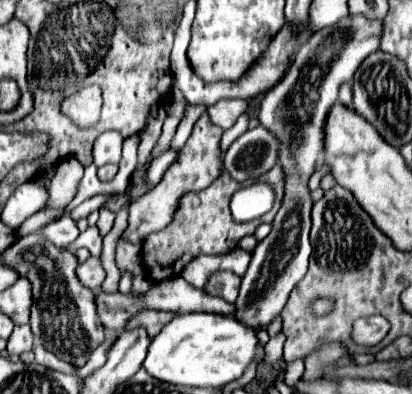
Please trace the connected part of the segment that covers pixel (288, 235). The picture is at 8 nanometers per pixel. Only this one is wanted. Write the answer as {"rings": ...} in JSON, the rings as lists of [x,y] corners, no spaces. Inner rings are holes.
{"rings":[[[344,17],[340,19],[336,25],[332,27],[324,27],[320,29],[316,35],[310,37],[308,43],[304,43],[296,55],[294,55],[294,63],[290,65],[286,77],[272,87],[266,97],[260,103],[260,123],[262,127],[270,129],[272,133],[276,133],[282,141],[282,151],[280,151],[280,165],[284,167],[286,173],[286,195],[282,201],[282,207],[272,223],[272,231],[266,239],[262,239],[256,249],[252,251],[252,261],[250,267],[246,271],[246,275],[242,277],[242,285],[240,285],[240,293],[236,299],[236,313],[232,313],[236,317],[236,321],[240,321],[242,325],[246,325],[248,329],[252,329],[254,333],[258,333],[260,329],[268,329],[268,325],[280,315],[280,311],[284,309],[290,291],[294,289],[294,285],[306,275],[308,269],[308,257],[312,253],[310,247],[310,209],[312,209],[312,199],[310,199],[310,191],[306,187],[310,175],[314,173],[314,167],[320,159],[322,153],[322,127],[324,127],[324,119],[330,111],[330,107],[338,101],[338,89],[344,81],[350,81],[354,71],[358,69],[358,65],[378,49],[380,45],[380,29],[384,27],[384,21],[368,21],[368,17]]]}

